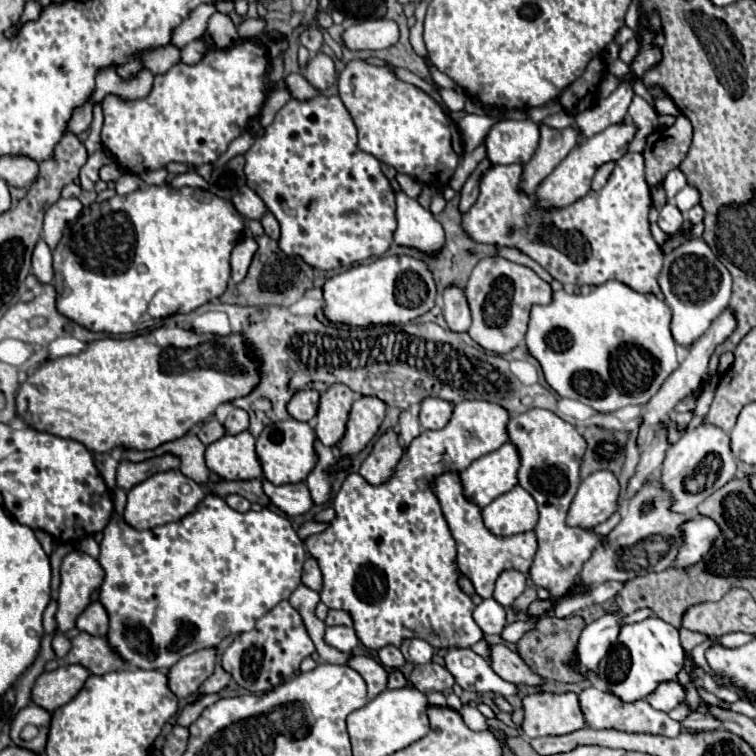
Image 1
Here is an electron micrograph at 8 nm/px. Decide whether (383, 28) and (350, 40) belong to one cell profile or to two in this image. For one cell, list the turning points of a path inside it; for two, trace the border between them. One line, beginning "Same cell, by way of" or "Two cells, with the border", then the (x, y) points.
Same cell, by way of (369, 37)

